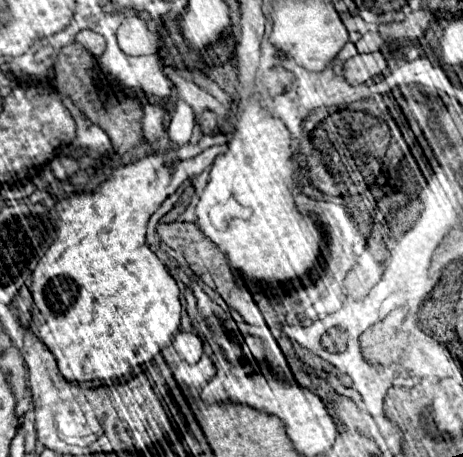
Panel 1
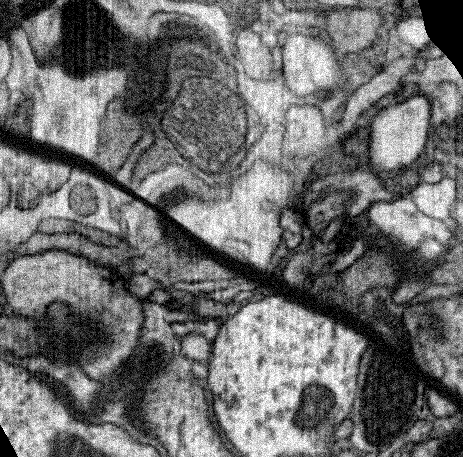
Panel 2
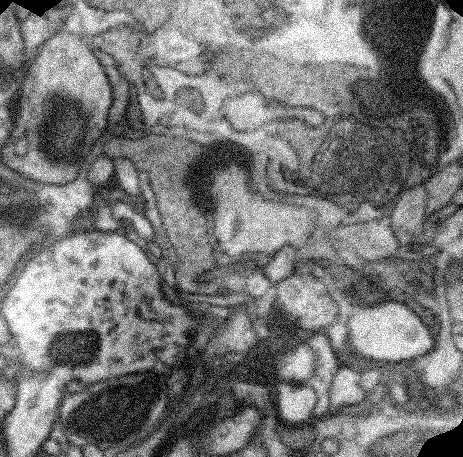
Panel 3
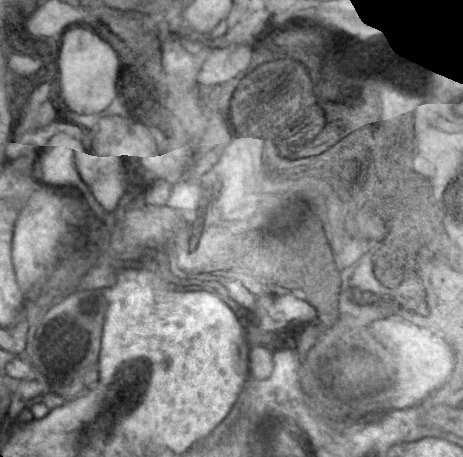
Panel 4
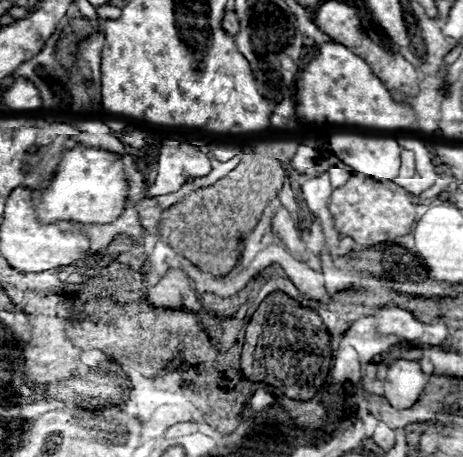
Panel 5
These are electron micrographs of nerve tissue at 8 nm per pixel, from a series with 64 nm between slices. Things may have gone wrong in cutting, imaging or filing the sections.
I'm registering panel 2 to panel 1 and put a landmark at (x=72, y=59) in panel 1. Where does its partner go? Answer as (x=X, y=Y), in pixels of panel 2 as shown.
(x=462, y=256)

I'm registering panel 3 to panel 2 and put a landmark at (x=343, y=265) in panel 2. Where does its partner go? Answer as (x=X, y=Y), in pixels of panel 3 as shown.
(x=260, y=328)

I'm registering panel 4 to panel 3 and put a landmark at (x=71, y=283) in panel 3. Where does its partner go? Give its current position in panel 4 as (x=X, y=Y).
(x=198, y=377)

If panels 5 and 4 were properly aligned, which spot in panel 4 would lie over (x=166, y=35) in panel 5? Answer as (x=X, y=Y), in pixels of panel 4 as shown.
(x=146, y=408)

